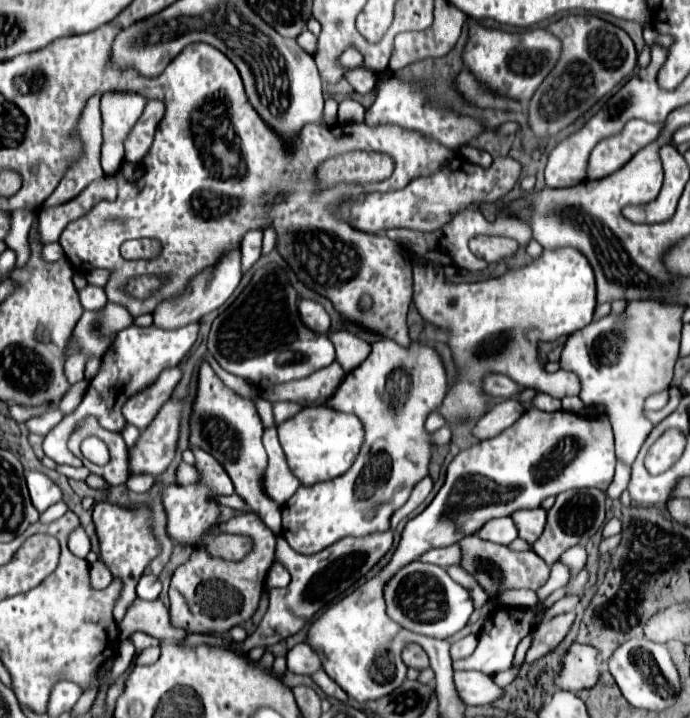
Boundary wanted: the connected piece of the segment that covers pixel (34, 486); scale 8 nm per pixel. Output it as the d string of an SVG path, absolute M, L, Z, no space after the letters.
M27 472L25 474L27 480L27 488L33 500L33 506L37 508L37 512L45 512L49 506L53 506L55 502L61 500L61 488L43 472Z

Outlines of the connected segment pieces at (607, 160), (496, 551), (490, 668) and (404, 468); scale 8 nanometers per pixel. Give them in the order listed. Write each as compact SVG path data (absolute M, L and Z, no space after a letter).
M629 120L619 134L601 140L593 148L587 164L587 180L599 180L613 174L615 170L625 166L625 162L629 162L629 158L633 158L637 150L655 142L661 132L661 122L653 124L645 120Z
M469 534L469 536L461 538L459 548L461 548L459 566L479 582L479 586L485 590L485 594L489 598L499 598L503 592L513 590L513 588L529 588L529 590L535 592L549 578L551 568L533 550L515 552L509 546L485 542L485 540L477 538L475 534Z
M505 606L503 610L491 612L487 624L483 626L481 634L479 634L479 644L475 648L475 652L469 658L463 660L455 660L453 662L453 670L479 670L483 674L497 674L507 670L513 664L513 656L515 656L515 648L517 644L531 632L531 628L535 628L539 622L543 620L543 612L531 612L531 610L523 610L523 608L513 608L513 606Z
M381 338L373 344L369 358L351 370L337 392L327 400L329 406L341 412L351 412L361 418L365 426L365 446L361 448L355 464L339 478L301 486L289 502L283 506L283 536L289 546L299 554L315 554L345 536L363 536L371 532L389 530L391 514L405 504L413 486L427 476L427 466L431 458L431 446L449 444L451 434L427 434L425 420L441 404L447 392L447 372L439 352L421 342L411 342L411 346L399 346L391 338Z

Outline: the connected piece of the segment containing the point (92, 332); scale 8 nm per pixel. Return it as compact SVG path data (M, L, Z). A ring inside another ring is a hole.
M107 302L103 310L85 310L77 322L73 336L77 350L65 362L65 374L77 382L85 374L85 362L91 356L103 356L111 344L111 336L131 324L131 314L115 302Z

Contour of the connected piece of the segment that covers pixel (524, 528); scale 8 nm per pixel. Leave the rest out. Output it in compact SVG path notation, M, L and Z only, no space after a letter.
M543 508L517 510L517 512L513 514L513 520L515 520L515 524L517 524L519 538L525 538L529 544L533 544L533 542L541 536L541 530L545 530L547 512L545 512Z

